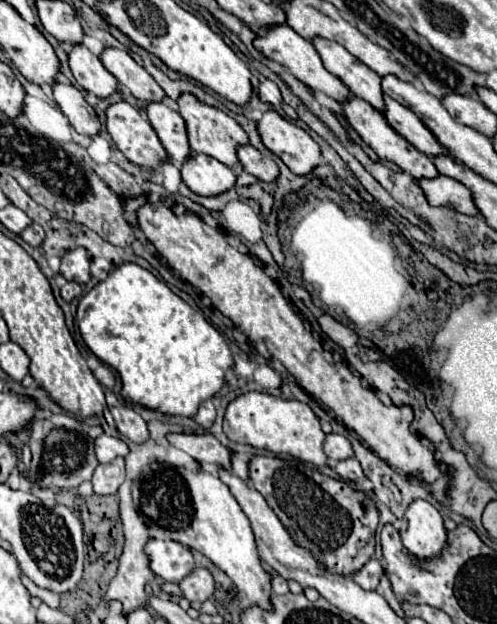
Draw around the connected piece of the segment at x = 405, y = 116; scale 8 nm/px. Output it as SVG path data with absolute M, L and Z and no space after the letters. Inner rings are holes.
M385 95L385 109L381 111L381 115L401 137L405 137L421 153L449 155L449 151L445 151L445 147L441 147L441 143L437 143L437 139L433 139L433 133L421 123L421 119L417 119L417 115L413 111L409 111L395 99L389 99L389 95Z

